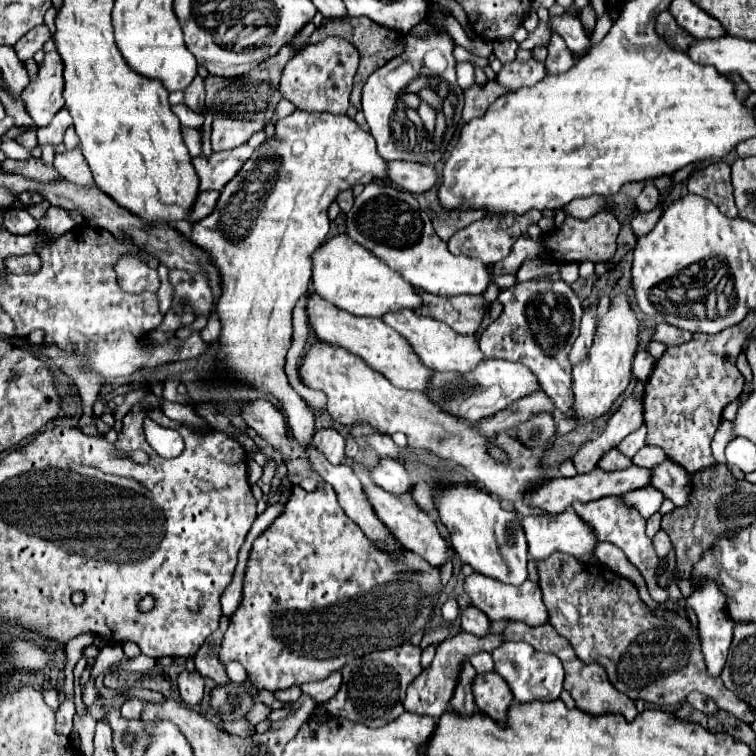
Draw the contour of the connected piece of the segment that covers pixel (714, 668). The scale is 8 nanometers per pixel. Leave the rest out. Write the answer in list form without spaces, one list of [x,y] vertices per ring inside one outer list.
[[[709,580],[701,590],[693,592],[689,600],[679,600],[677,603],[682,609],[687,605],[695,610],[699,618],[707,670],[711,676],[719,676],[729,652],[735,626],[733,620],[727,620],[727,612],[723,612],[723,608],[727,606],[727,600],[723,600],[723,592],[719,592],[719,586]]]

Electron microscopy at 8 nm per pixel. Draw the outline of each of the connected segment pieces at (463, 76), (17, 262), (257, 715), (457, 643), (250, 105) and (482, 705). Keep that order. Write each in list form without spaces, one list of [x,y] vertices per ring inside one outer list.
[[[463,62],[463,64],[457,64],[456,67],[456,77],[458,85],[467,90],[475,84],[474,68],[471,68],[471,64]]]
[[[15,256],[7,260],[7,266],[11,272],[37,272],[39,270],[39,258],[37,256]]]
[[[257,702],[249,712],[247,712],[247,716],[245,716],[245,720],[251,724],[251,728],[253,728],[253,732],[255,732],[255,726],[259,724],[259,722],[263,722],[267,716],[269,716],[269,708],[263,708],[263,704],[261,702]]]
[[[461,632],[449,640],[445,640],[435,654],[433,664],[423,670],[413,684],[407,688],[407,696],[403,700],[403,706],[407,712],[415,712],[415,714],[425,714],[425,716],[433,716],[439,718],[441,714],[445,714],[449,710],[449,700],[451,700],[451,688],[455,692],[455,684],[459,682],[459,668],[463,666],[463,660],[469,660],[473,654],[479,652],[491,652],[493,648],[501,646],[501,634],[487,634],[487,636],[471,636],[467,632]]]
[[[287,44],[283,46],[271,60],[265,60],[257,68],[253,68],[249,74],[239,78],[219,78],[219,76],[207,76],[205,88],[207,88],[207,100],[205,106],[213,112],[213,116],[227,116],[227,118],[273,118],[273,110],[277,102],[281,100],[279,92],[279,78],[283,72],[283,66],[295,56],[295,50]]]
[[[497,672],[477,674],[473,682],[473,694],[477,708],[493,718],[499,724],[507,724],[507,712],[515,698],[511,696],[511,690],[507,688],[507,682]]]

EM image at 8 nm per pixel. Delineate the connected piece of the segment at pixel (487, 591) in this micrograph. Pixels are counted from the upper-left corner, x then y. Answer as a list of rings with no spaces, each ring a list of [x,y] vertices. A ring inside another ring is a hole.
[[[471,574],[465,578],[465,592],[471,598],[471,604],[477,606],[487,614],[489,620],[511,620],[511,622],[525,622],[527,626],[543,626],[549,620],[549,612],[541,598],[539,584],[527,580],[521,586],[499,584],[493,578],[483,574]]]

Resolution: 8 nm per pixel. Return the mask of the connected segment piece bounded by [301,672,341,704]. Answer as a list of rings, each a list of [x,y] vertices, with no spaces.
[[[333,672],[325,680],[303,684],[301,692],[311,696],[315,700],[315,704],[325,704],[327,700],[331,700],[339,692],[339,688],[341,688],[341,672]]]

